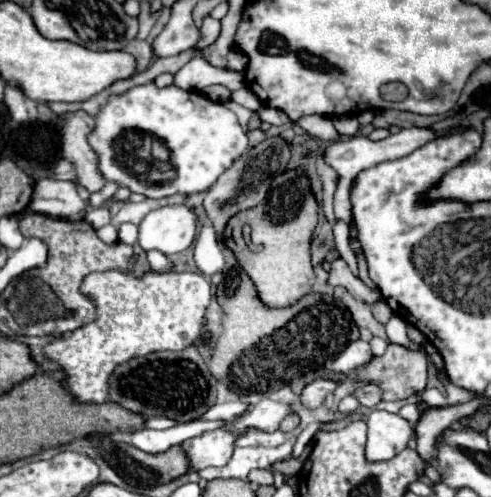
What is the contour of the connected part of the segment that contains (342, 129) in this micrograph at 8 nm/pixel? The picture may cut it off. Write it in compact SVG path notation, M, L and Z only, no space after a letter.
M353 114L337 116L337 118L333 118L333 124L335 124L335 128L337 128L337 132L339 132L341 136L355 136L357 130L359 130L357 116L353 116Z

